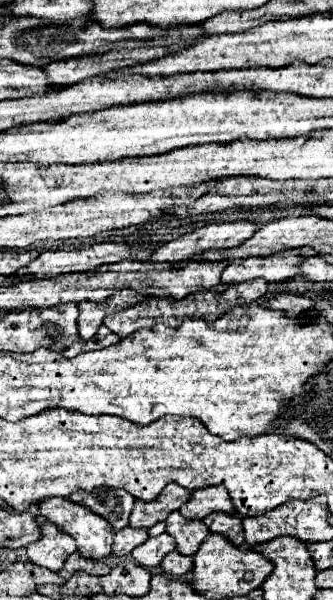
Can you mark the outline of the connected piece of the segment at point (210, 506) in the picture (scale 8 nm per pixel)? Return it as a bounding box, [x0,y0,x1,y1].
[180,486,236,520]

